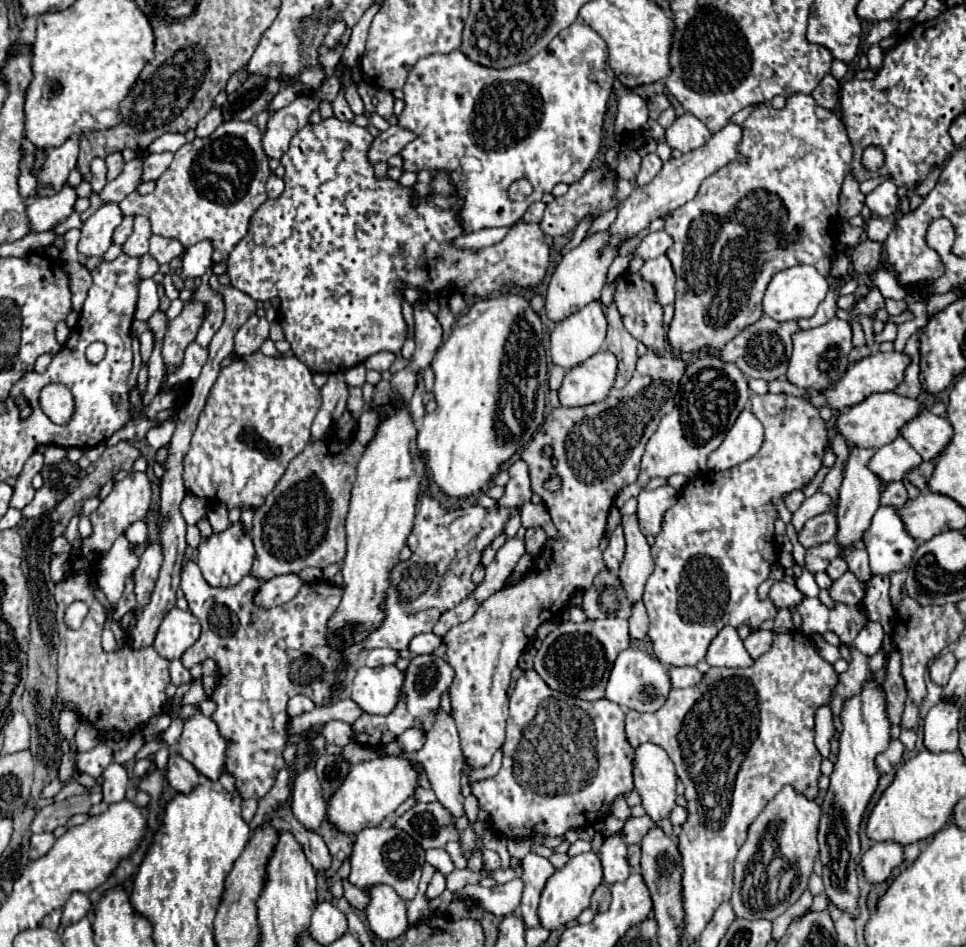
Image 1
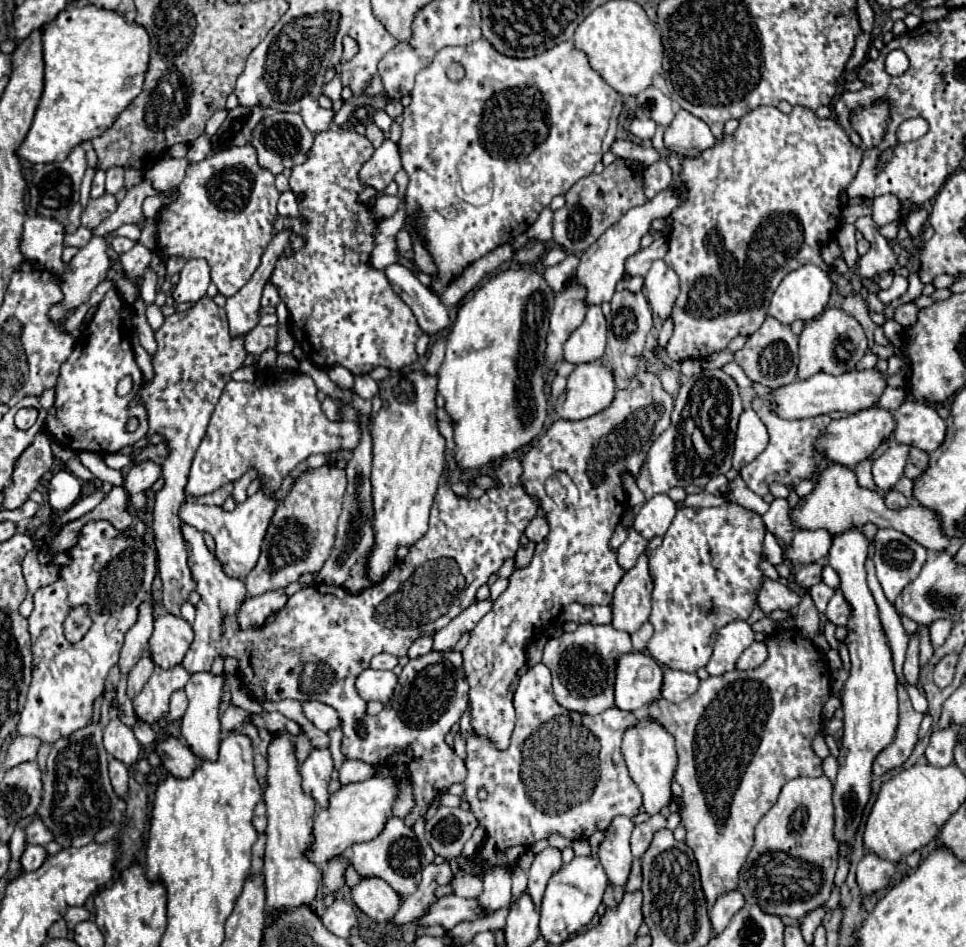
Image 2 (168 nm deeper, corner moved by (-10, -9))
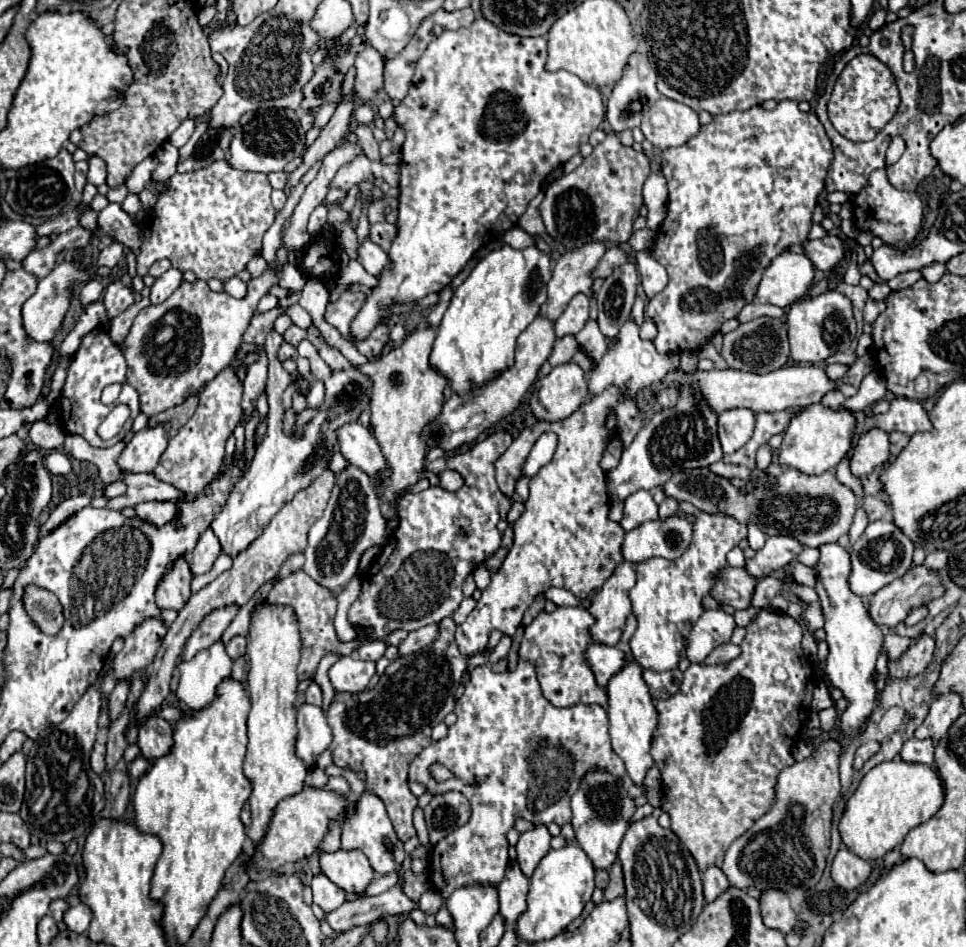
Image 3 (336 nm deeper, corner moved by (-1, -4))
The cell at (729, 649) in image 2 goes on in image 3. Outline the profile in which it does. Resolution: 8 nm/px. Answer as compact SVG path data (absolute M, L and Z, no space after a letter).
M722 607L706 609L688 633L686 657L690 663L700 663L714 647L728 643L734 633L734 619Z

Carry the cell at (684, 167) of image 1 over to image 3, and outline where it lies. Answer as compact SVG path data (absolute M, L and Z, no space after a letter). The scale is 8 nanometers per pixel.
M586 243L584 247L580 247L580 249L574 249L574 251L566 251L560 259L558 259L558 263L554 265L554 273L552 273L552 279L550 279L550 283L548 283L548 299L546 299L546 303L540 307L540 313L538 315L542 315L542 317L546 317L548 321L556 321L558 319L558 315L562 315L562 311L566 309L566 303L578 293L578 291L582 291L582 293L586 293L590 297L590 314L589 319L597 320L598 316L598 306L596 298L592 297L592 275L590 275L590 271L598 265L598 261L600 261L600 257L606 253L606 243Z

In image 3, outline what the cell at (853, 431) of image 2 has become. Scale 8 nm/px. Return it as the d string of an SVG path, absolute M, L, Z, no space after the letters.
M822 403L810 405L806 411L796 415L784 431L782 445L778 449L778 463L782 467L792 467L806 475L820 475L828 469L834 469L850 449L854 433L854 415L846 409L828 409Z

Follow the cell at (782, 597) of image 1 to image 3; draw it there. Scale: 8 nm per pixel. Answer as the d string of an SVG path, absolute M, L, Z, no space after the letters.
M726 567L718 573L714 587L710 589L710 595L722 603L730 605L732 609L748 609L750 607L750 595L754 593L756 579L750 579L744 569Z

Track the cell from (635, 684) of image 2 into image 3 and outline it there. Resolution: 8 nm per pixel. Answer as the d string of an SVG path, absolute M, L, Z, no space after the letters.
M594 643L594 645L588 645L588 649L584 651L584 659L594 673L596 683L600 687L606 687L610 675L614 675L614 671L622 667L622 659L626 659L626 653L620 651L618 647L606 647L606 645Z

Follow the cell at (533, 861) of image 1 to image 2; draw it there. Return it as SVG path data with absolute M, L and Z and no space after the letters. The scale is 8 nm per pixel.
M547 848L539 852L529 868L529 896L535 904L535 910L541 908L541 900L547 888L549 878L561 870L561 852L557 848Z

